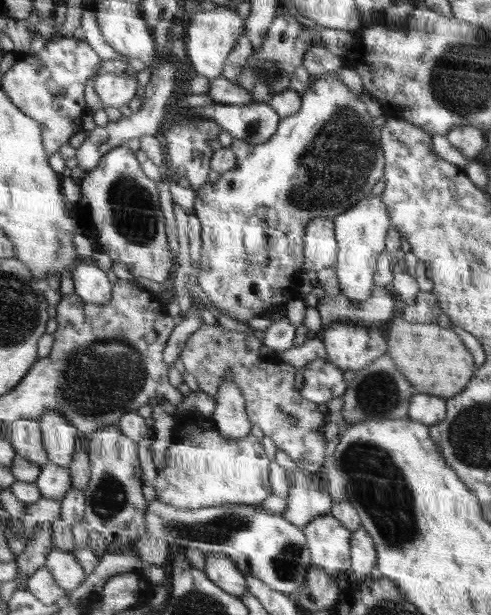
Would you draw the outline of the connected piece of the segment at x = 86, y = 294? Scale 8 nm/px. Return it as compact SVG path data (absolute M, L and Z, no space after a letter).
M91 257L82 259L81 264L77 264L73 283L75 283L75 294L87 304L103 306L112 298L113 284Z

